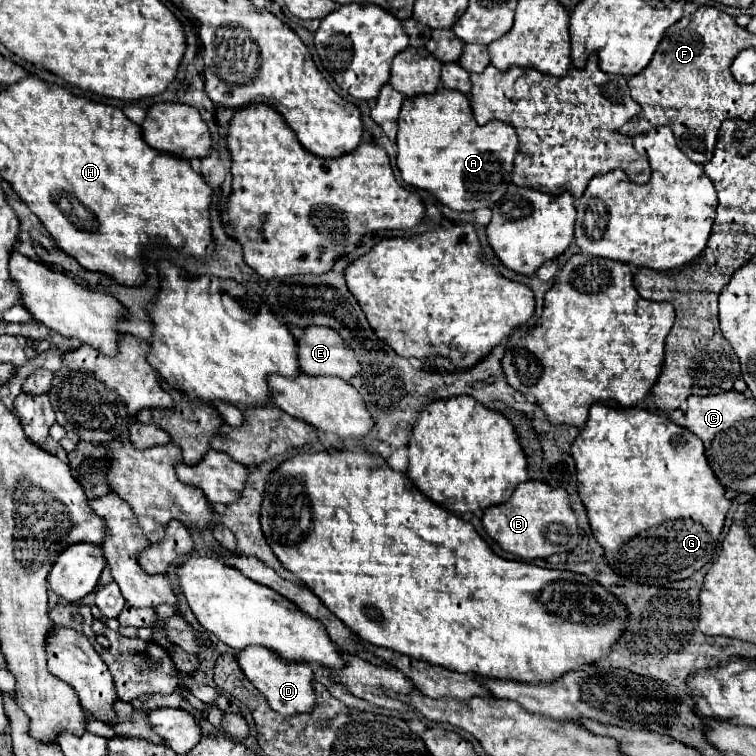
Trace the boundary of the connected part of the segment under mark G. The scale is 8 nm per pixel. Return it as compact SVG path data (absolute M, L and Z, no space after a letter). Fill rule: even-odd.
M601 401L595 403L589 411L589 419L585 423L585 427L581 429L579 437L575 439L573 447L571 447L571 455L575 459L577 465L577 483L579 483L579 493L581 499L587 507L587 515L589 515L589 523L591 523L591 531L597 539L597 543L605 549L605 557L609 561L609 565L613 567L615 573L629 577L635 583L643 583L643 585L659 585L659 587L667 587L671 581L679 581L679 579L687 579L691 577L695 571L699 571L705 563L709 563L715 553L717 553L717 543L719 543L719 535L723 529L723 521L725 515L731 507L731 499L725 497L725 487L721 485L721 481L717 479L717 475L713 473L707 457L705 457L705 447L703 441L691 433L689 429L675 425L671 419L651 413L647 409L639 409L639 407L619 407L615 401Z

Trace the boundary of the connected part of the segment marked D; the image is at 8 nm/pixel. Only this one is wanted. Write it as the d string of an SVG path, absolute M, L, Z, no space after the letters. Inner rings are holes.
M249 647L237 655L237 661L247 675L247 679L265 695L269 707L283 717L311 713L315 707L315 689L313 689L313 671L307 663L281 663L273 659L265 647Z

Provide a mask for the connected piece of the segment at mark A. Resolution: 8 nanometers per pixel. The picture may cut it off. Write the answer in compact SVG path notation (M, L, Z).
M439 89L431 95L415 95L415 97L407 97L403 101L403 107L401 107L401 113L399 113L399 131L397 131L397 167L401 171L401 177L407 185L413 185L413 187L419 187L419 189L425 189L425 191L431 191L443 205L455 209L455 211L475 211L479 207L491 207L497 199L501 199L501 195L505 195L505 191L509 189L509 183L511 183L511 175L513 175L513 161L515 161L515 155L517 155L517 147L519 147L519 141L517 141L517 133L515 129L509 125L509 123L501 123L501 121L489 121L487 125L477 125L477 121L473 119L473 113L471 113L471 105L469 105L469 99L467 95L463 95L461 91L453 91L453 89Z

